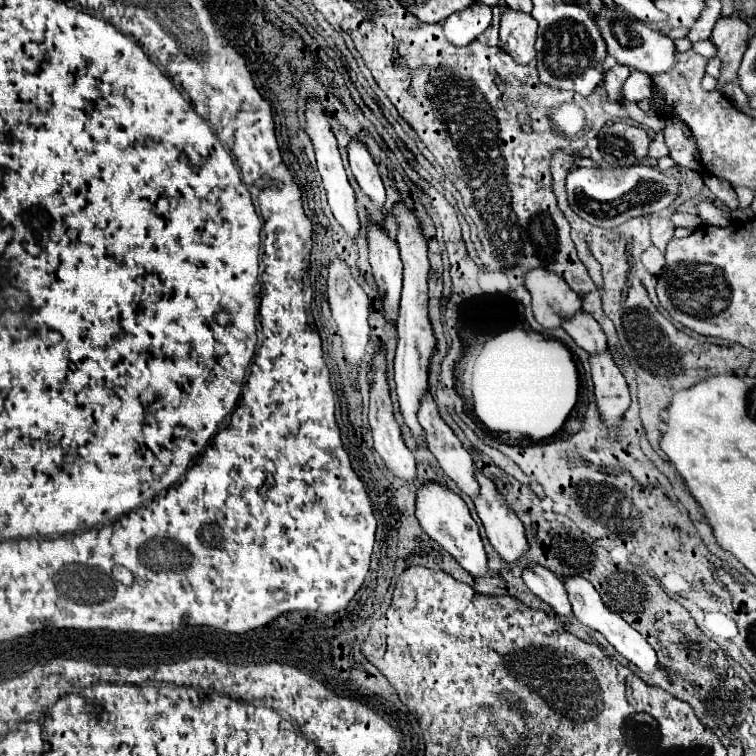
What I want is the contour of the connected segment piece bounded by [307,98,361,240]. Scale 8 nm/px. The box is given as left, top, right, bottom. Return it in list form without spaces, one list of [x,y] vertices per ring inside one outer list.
[[[317,98],[309,100],[307,104],[307,134],[311,136],[311,142],[313,142],[313,148],[315,148],[315,156],[317,156],[317,168],[319,168],[319,174],[323,178],[323,186],[325,186],[325,192],[327,192],[327,200],[329,200],[329,208],[335,216],[335,220],[341,224],[341,228],[345,230],[347,238],[349,240],[355,240],[359,236],[359,216],[357,216],[357,208],[355,208],[355,192],[347,180],[347,174],[345,174],[345,168],[341,164],[341,156],[339,156],[339,150],[337,150],[337,140],[329,128],[329,122],[325,118],[325,112],[323,112],[323,106]]]

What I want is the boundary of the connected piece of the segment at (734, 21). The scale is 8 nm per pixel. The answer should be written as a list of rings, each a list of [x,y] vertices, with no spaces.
[[[733,16],[717,20],[711,34],[711,42],[717,46],[717,56],[723,62],[721,76],[715,88],[717,92],[723,92],[725,86],[737,78],[737,68],[747,48],[747,40],[749,40],[749,26],[745,22]]]

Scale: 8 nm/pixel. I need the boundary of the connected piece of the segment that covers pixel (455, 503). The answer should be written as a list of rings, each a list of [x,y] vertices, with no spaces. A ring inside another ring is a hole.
[[[425,484],[417,492],[417,512],[415,514],[417,514],[423,530],[439,546],[443,546],[471,576],[483,578],[487,574],[487,554],[485,554],[483,542],[479,536],[477,522],[471,518],[469,508],[457,494],[453,494],[451,490],[447,490],[445,486],[439,486],[439,484]]]

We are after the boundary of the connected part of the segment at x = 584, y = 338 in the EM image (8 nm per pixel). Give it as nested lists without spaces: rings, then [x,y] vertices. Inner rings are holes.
[[[581,312],[579,316],[567,320],[563,324],[563,330],[587,354],[595,354],[595,352],[605,352],[607,350],[607,340],[605,340],[605,334],[603,334],[601,326],[587,312]]]

